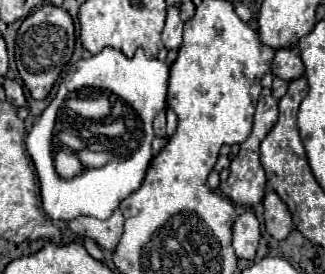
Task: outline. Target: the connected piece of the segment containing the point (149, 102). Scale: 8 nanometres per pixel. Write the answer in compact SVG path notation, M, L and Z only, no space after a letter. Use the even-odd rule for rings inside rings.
M104 48L102 52L76 62L74 70L62 78L54 100L40 114L38 122L32 126L26 138L26 150L36 166L42 192L42 208L48 214L48 218L74 220L78 216L92 216L98 220L106 220L128 194L140 188L140 182L144 180L148 162L152 158L152 120L160 110L166 108L166 90L168 64L158 58L148 58L144 50L136 50L134 58L126 58L122 52L114 48ZM76 90L104 90L104 94L108 94L110 100L116 100L118 118L124 124L124 132L120 136L114 136L114 146L112 142L108 142L112 158L106 166L86 168L72 180L62 180L54 170L52 136L58 110L64 106L64 102L68 102L68 94L76 94Z

